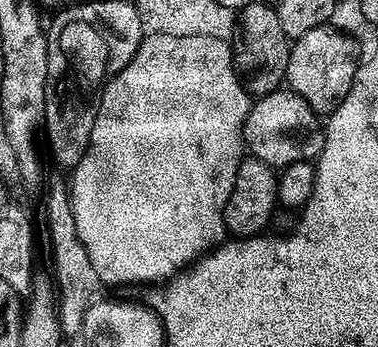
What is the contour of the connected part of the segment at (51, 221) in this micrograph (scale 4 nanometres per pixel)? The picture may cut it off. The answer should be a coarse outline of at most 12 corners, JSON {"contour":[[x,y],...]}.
{"contour":[[67,189],[45,192],[60,326],[82,324],[102,283]]}

